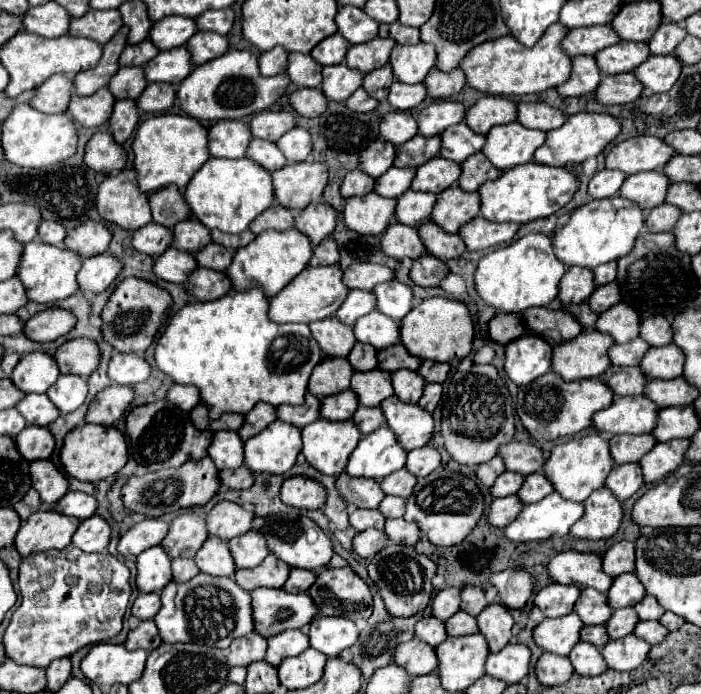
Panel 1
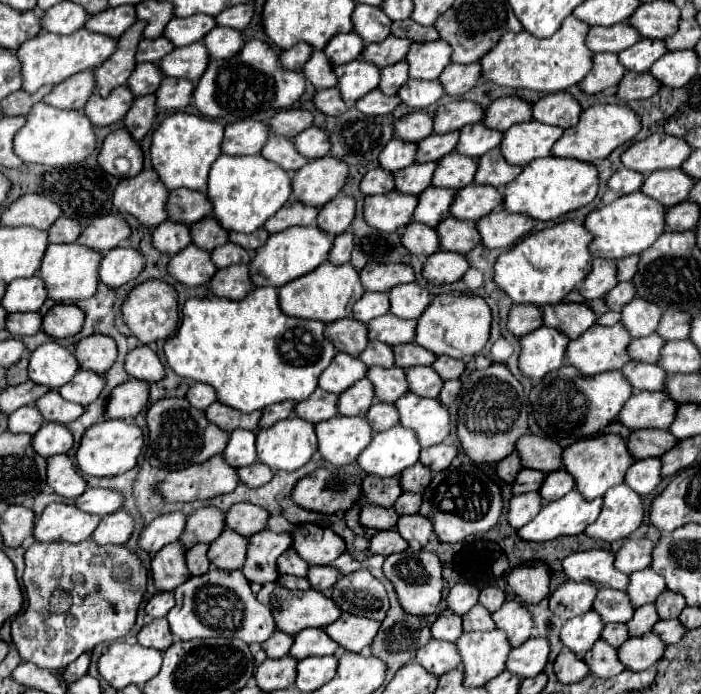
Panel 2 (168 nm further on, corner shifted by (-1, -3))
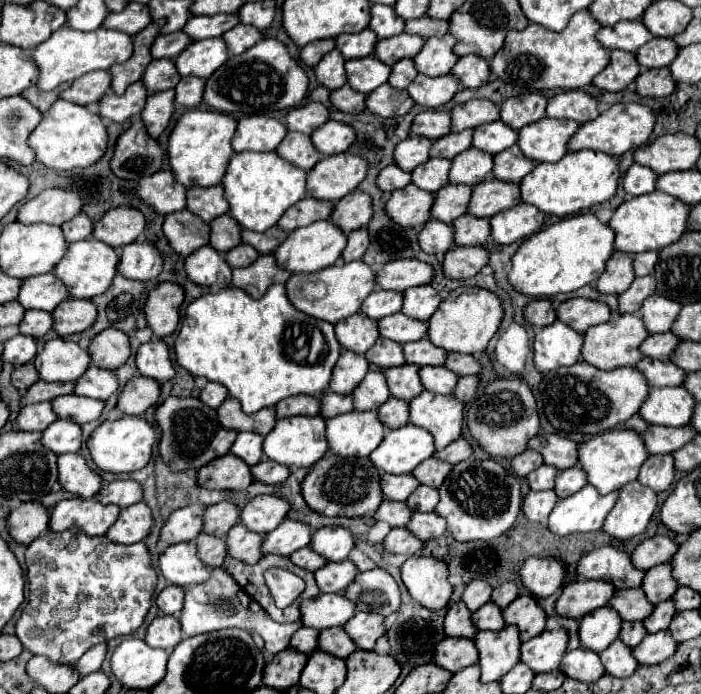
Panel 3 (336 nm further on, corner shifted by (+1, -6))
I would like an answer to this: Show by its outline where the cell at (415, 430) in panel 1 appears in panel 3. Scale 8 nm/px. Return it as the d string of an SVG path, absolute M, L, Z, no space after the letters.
M425 390L409 402L409 422L429 430L435 438L435 450L441 450L461 436L463 402Z

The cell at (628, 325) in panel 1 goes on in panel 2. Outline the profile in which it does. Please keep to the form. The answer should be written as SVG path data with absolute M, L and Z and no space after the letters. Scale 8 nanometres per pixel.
M633 299L621 313L621 323L627 327L631 337L647 337L651 335L659 321L661 321L663 311L645 299Z

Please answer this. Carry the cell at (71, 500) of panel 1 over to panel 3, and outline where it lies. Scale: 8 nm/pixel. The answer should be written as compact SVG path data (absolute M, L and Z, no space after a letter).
M115 480L107 486L103 486L97 494L97 500L101 504L115 504L119 508L127 508L135 502L139 502L143 496L141 486L133 480Z

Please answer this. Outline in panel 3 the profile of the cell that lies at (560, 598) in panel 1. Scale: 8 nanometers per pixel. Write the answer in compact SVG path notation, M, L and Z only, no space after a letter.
M575 580L567 584L557 598L557 614L581 620L585 614L607 606L615 588L605 580Z

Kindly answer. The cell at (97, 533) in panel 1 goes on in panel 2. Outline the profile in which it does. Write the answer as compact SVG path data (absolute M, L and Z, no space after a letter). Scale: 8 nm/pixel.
M119 509L119 511L101 519L99 527L95 529L93 539L99 545L109 545L109 543L123 545L123 543L129 541L133 531L135 531L133 517L125 509Z

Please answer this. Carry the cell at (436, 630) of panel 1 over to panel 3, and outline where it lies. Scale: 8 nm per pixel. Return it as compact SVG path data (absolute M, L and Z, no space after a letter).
M459 600L453 602L447 610L445 622L443 622L443 630L445 636L455 636L455 638L473 638L477 634L477 628L471 622L471 612L467 610L467 606Z

